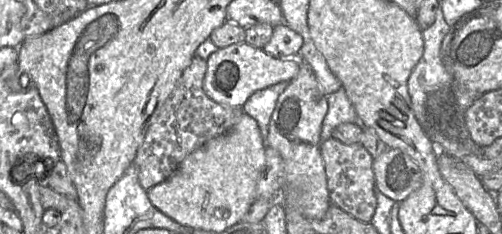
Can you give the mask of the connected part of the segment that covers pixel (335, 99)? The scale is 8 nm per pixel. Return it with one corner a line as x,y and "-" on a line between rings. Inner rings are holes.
343,88
329,94
327,102
328,110
322,123
320,146
332,137
333,129
339,124
358,122
354,107

